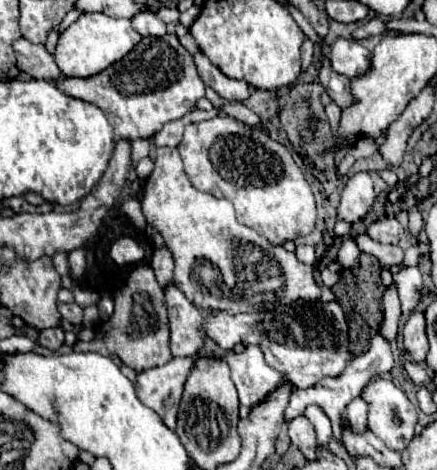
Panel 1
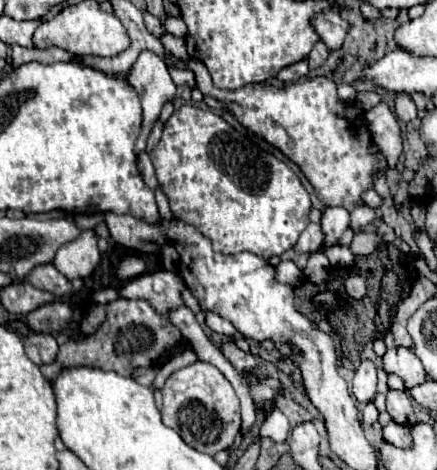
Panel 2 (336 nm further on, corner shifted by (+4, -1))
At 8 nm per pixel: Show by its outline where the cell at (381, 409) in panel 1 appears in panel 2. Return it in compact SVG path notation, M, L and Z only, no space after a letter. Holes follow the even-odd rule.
M383 428L383 440L397 446L397 448L409 448L411 446L411 434L409 428Z

